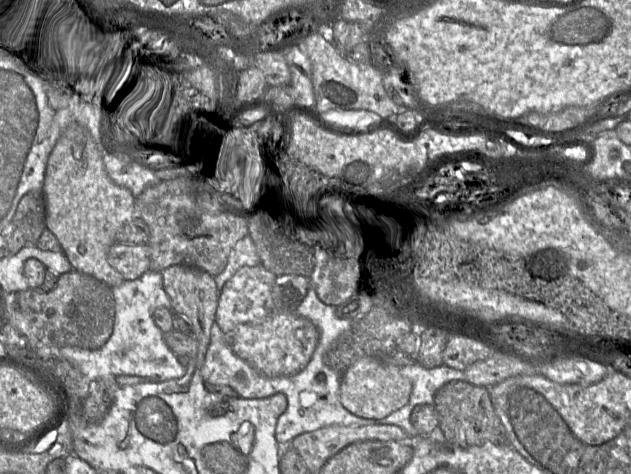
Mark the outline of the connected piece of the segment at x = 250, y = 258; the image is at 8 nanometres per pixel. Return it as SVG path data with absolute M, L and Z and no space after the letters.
M245 235L232 248L224 270L213 277L218 289L218 296L224 284L238 271L241 267L254 267L260 264L255 245L251 238Z

